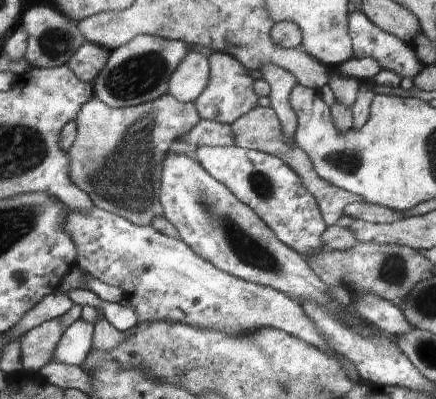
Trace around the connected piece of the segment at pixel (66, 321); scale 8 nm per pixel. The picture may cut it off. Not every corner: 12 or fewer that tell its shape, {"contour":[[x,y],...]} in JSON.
{"contour":[[73,304],[61,317],[20,339],[23,370],[51,362],[61,336],[81,317]]}

